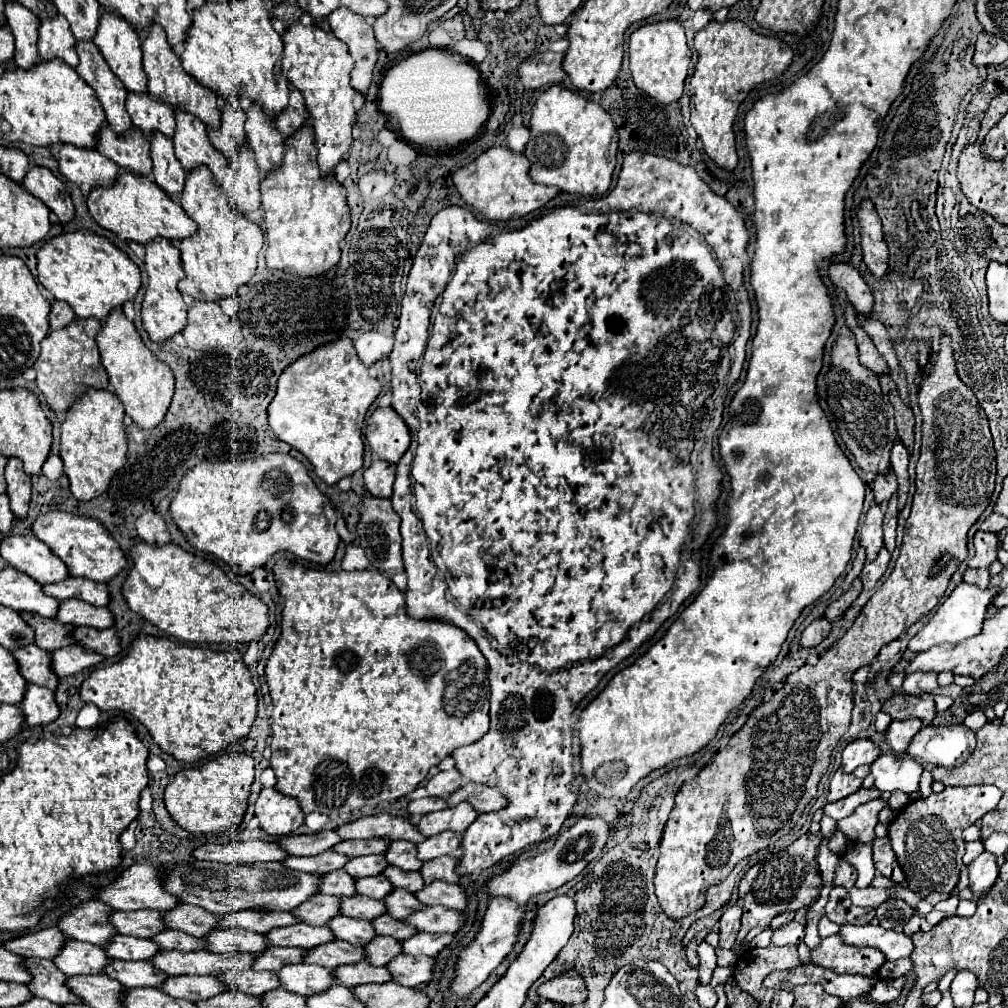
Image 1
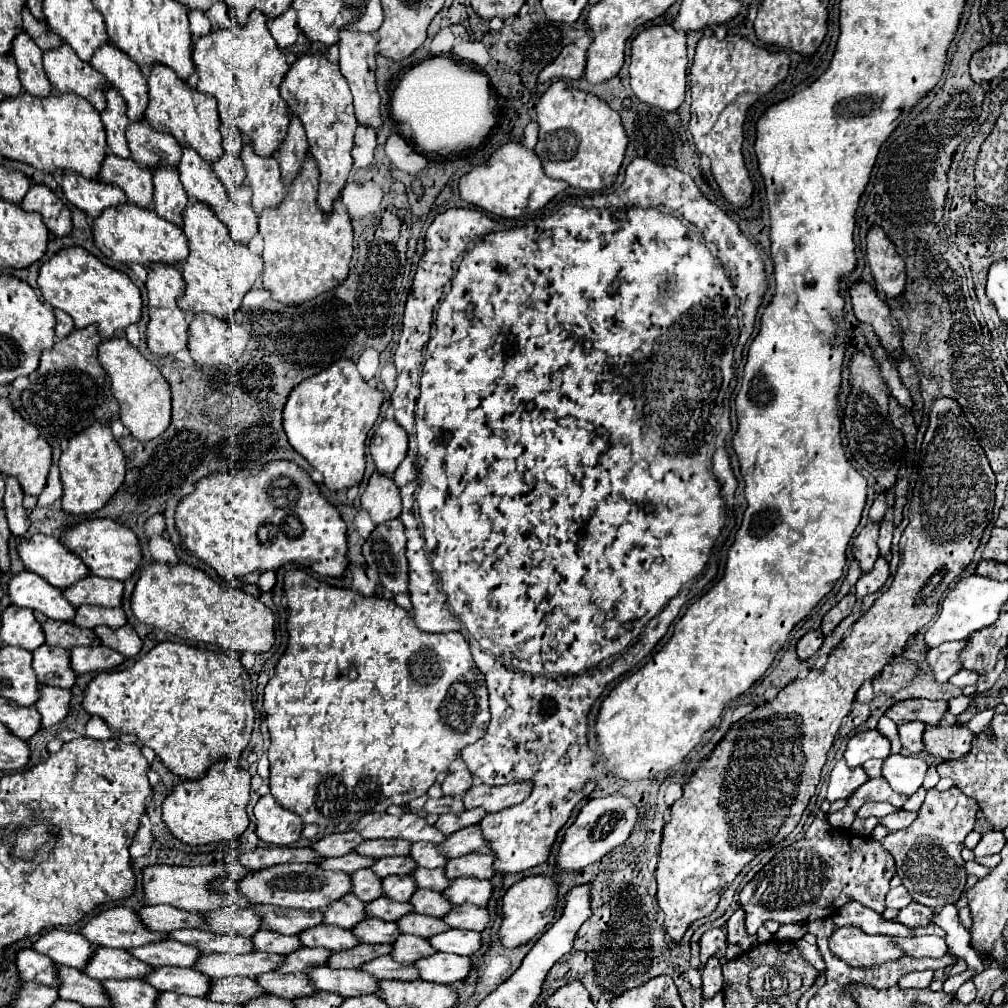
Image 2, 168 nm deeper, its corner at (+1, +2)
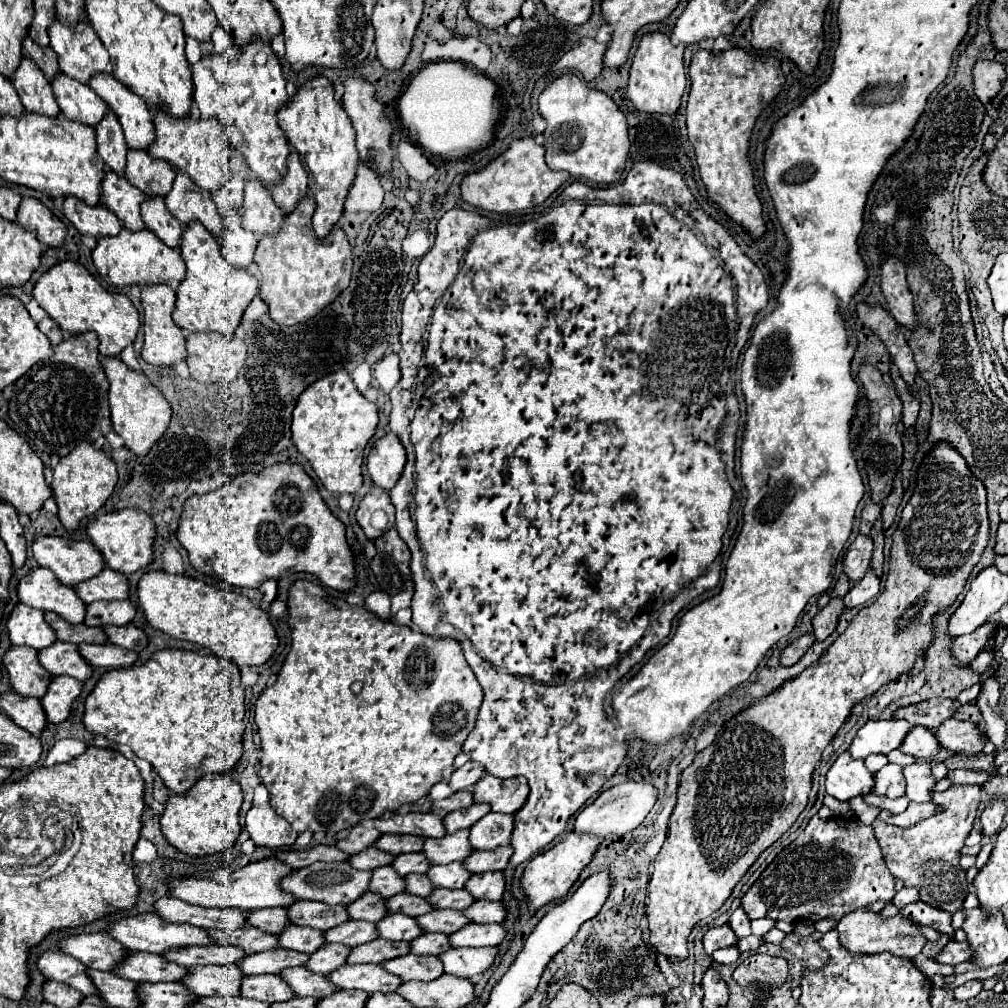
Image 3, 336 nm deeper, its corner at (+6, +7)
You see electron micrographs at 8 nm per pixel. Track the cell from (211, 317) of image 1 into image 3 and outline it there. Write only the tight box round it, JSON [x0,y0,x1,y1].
[187,331,247,381]

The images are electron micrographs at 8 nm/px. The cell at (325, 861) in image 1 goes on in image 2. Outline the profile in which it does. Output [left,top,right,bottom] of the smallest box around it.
[320,852,374,874]

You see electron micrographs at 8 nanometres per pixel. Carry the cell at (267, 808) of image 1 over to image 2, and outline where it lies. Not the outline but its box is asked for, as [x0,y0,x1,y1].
[254,794,302,846]

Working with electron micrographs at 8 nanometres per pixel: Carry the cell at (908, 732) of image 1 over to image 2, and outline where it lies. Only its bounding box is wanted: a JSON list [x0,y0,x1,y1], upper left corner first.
[898,722,926,754]

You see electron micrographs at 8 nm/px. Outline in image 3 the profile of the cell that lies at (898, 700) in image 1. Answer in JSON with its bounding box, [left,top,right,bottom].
[893,699,955,729]

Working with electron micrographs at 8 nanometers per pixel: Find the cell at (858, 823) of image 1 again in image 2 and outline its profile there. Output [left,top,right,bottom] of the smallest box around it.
[858,802,896,818]

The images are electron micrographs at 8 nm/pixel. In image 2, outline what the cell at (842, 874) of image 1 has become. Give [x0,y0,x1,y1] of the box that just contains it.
[740,818,896,934]

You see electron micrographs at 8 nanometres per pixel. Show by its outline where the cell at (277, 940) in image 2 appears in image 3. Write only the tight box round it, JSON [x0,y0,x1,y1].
[277,925,323,955]

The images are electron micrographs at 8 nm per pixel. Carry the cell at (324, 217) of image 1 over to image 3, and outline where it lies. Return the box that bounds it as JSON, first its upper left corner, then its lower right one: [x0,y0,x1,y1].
[255,195,353,325]

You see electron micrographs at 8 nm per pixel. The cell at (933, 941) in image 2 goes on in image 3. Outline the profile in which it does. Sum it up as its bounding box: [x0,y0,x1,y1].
[935,941,971,965]

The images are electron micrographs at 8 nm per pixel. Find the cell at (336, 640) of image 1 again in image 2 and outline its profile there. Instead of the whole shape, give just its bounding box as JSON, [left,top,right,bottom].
[264,570,490,828]

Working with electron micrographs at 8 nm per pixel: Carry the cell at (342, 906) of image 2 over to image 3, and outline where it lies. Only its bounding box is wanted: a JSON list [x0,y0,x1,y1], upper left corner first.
[347,893,387,921]

